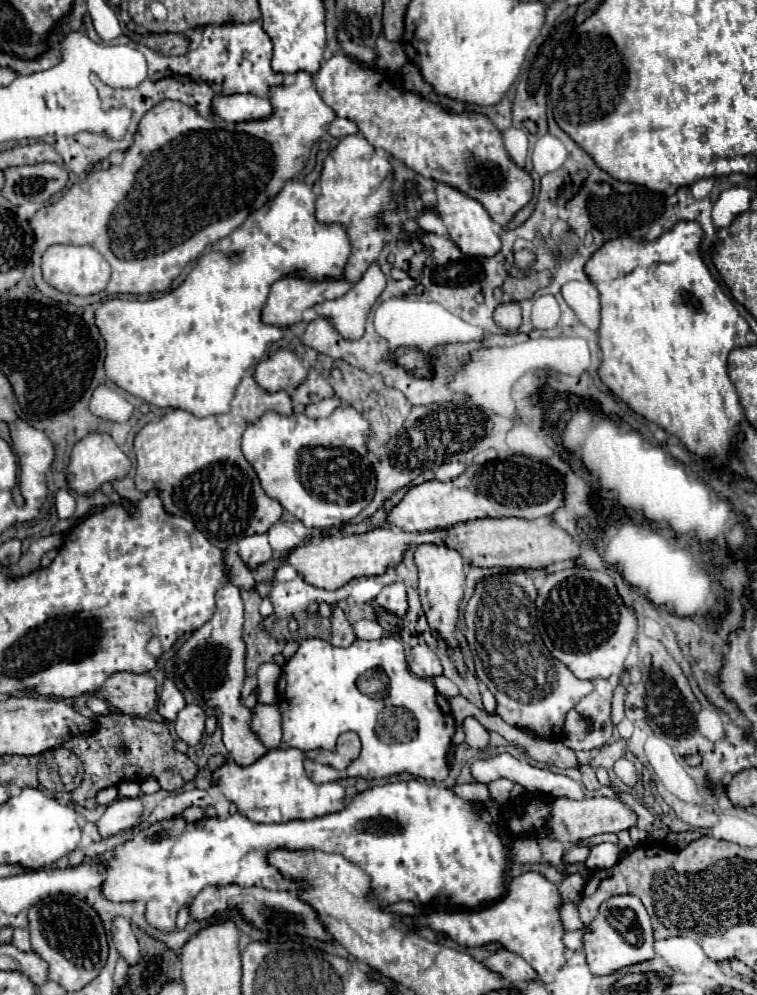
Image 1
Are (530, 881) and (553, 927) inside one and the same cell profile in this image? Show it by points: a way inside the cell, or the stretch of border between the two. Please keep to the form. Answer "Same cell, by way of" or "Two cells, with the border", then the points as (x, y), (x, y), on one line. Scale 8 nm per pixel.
Same cell, by way of (544, 918)

